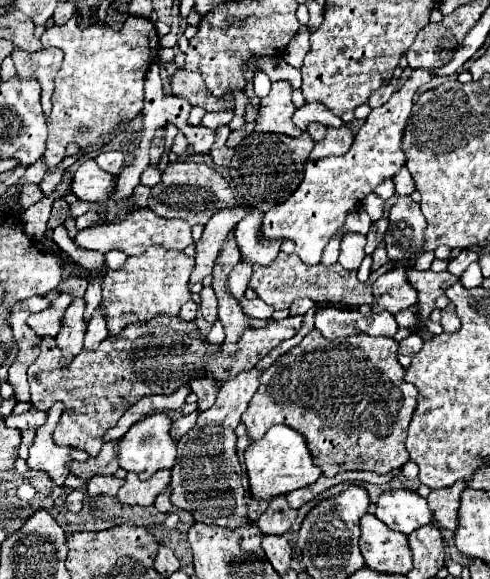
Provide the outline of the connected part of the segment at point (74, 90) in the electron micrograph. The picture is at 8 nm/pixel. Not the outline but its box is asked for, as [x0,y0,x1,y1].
[40,16,160,168]

